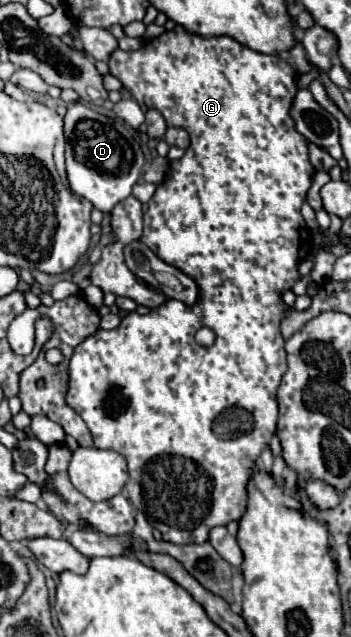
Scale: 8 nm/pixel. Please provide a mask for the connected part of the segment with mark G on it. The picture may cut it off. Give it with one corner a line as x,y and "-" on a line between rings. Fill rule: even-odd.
176,26
158,38
148,40
138,50
120,50
116,48
108,60
110,74
116,76
124,88
128,88
138,104
146,104
148,108
158,110
168,126
184,128
190,134
190,148
184,152
180,160
170,162
164,184
158,184
152,200
148,202
148,212
144,214
144,232
142,242
160,256
170,266
176,266
186,275
190,276
199,287
199,299
196,304
186,306
184,302
164,302
158,308
152,308
148,314
136,314
130,312
118,328
114,330
98,330
94,336
84,340
80,348
76,348
72,360
70,360
70,390
66,396
66,402
70,408
74,408
82,420
86,422
88,430
92,432
94,446
102,450
114,450
120,452
128,462
128,496
130,502
146,514
148,522
162,532
162,538
172,544
202,544
208,540
208,534
214,526
226,526
228,522
238,522
246,512
246,484
254,474
256,462
262,454
262,450
270,444
270,438
276,430
278,420
278,402
276,402
276,390
284,376
286,368
286,352
284,352
284,338
280,334
280,322
288,316
290,306
284,304
282,294
286,290
292,290
292,286
302,278
298,272
298,264
304,258
304,250
310,252
312,248
312,234
304,224
304,218
300,214
300,206
306,200
306,192
310,188
314,166
308,160
308,140
300,136
292,128
292,118
288,116
288,108
292,104
292,96
296,96
296,72
292,66
288,66
280,56
268,56
260,54
256,50
250,50
248,46
236,42
230,36
218,36
218,38
200,38
196,34
186,32
182,26
-
200,326
208,326
216,334
216,342
210,348
198,346
194,342
194,334

